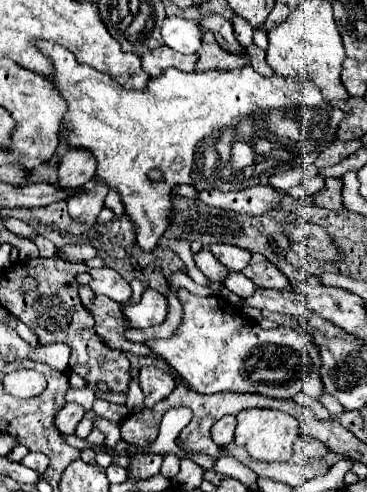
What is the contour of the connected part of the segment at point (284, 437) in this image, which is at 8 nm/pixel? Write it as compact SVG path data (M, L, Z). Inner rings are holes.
M252 408L252 410L242 410L236 414L238 426L236 426L236 438L234 442L248 450L248 454L254 460L260 462L286 462L292 458L294 452L294 442L300 438L300 426L296 418L278 412L278 410L262 410L262 408Z

